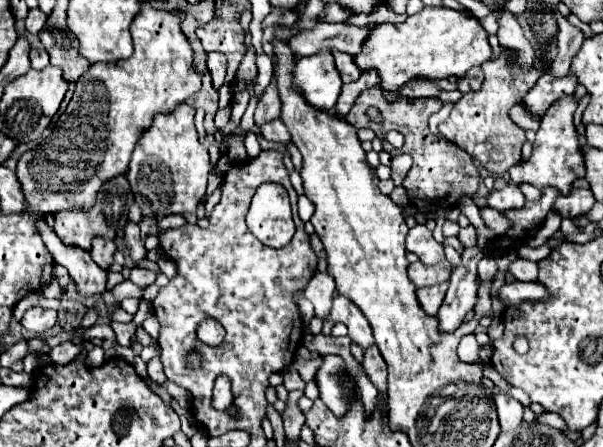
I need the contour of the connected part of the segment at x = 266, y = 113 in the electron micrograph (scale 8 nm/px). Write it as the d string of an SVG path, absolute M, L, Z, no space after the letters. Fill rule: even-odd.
M269 84L269 88L265 90L265 96L257 104L255 122L263 124L269 120L275 120L275 118L279 118L279 112L281 112L281 100L279 100L277 88L273 84Z

